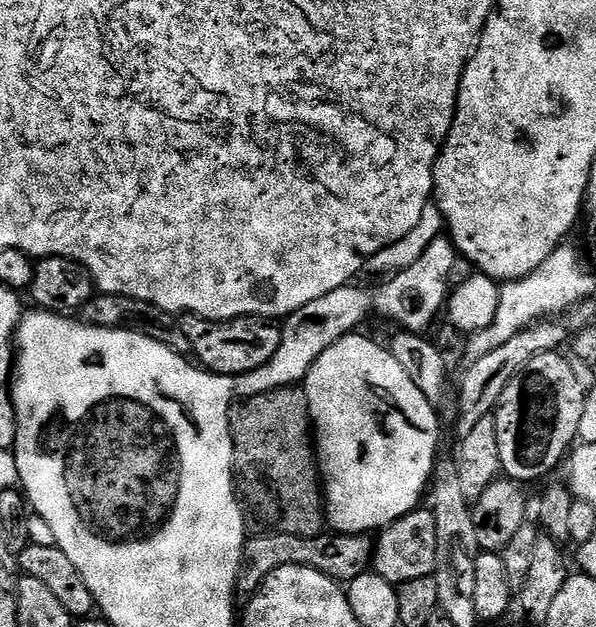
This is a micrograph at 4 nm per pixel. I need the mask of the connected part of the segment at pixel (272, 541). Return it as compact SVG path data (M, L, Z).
M329 532L318 537L299 537L298 535L278 535L277 533L260 533L256 537L249 536L244 542L240 570L236 576L236 600L247 603L262 587L262 583L278 567L301 565L314 571L322 571L322 575L332 578L337 583L352 582L363 573L369 572L372 563L374 541L363 533Z

